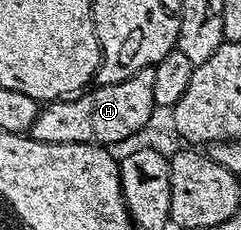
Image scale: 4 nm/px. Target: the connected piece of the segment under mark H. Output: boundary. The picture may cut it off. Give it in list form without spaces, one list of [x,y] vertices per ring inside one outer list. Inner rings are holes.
[[[147,66],[142,68],[142,72],[118,84],[93,85],[75,96],[47,103],[34,120],[30,137],[36,142],[50,144],[93,142],[95,146],[112,148],[115,142],[134,137],[157,110],[154,100],[154,66]]]

